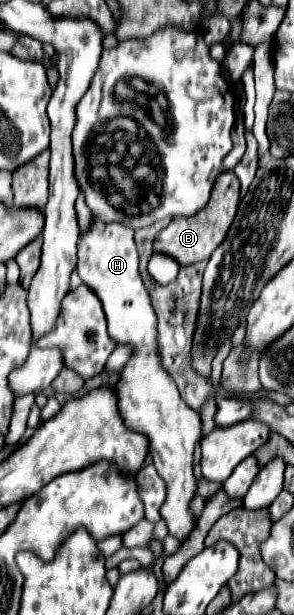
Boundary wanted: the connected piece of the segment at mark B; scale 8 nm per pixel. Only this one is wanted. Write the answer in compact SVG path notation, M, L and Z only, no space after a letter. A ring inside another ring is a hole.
M232 171L220 173L220 179L216 179L216 187L212 189L212 199L208 201L208 207L204 207L204 211L198 211L192 217L174 217L170 225L156 235L154 251L172 255L180 265L190 265L208 259L208 255L212 255L212 251L224 241L224 235L228 233L228 227L234 221L238 201L240 201L238 177Z

